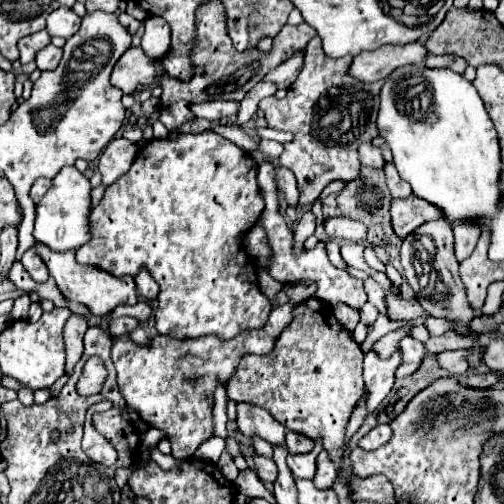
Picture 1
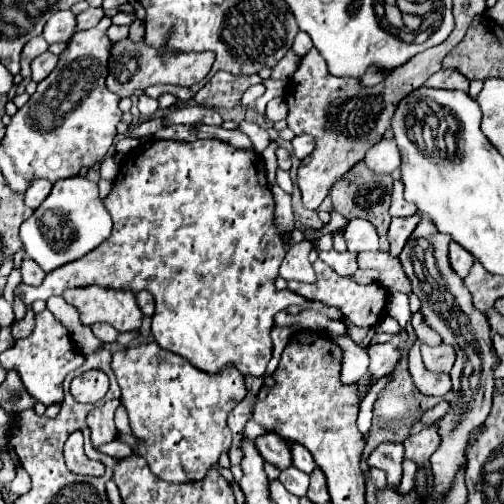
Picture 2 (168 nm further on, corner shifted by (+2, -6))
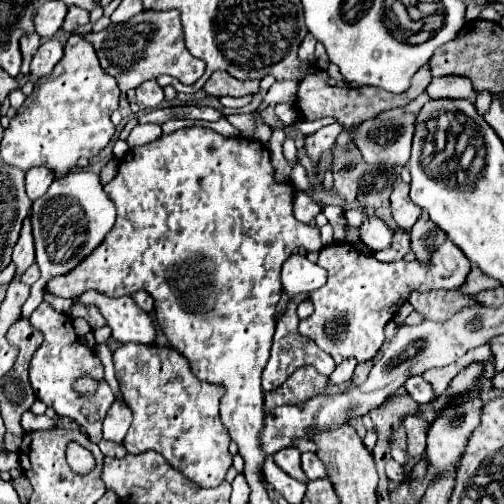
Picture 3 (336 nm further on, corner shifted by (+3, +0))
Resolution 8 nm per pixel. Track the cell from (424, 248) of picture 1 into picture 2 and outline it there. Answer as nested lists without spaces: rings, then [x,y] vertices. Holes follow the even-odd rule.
[[[423,218],[423,222],[413,230],[409,236],[409,242],[405,244],[399,260],[403,266],[403,272],[413,284],[413,292],[421,300],[421,314],[425,322],[441,334],[443,342],[453,346],[457,352],[453,370],[451,370],[451,382],[453,382],[453,398],[451,398],[451,410],[439,420],[439,434],[441,434],[441,446],[431,458],[431,468],[437,478],[437,486],[445,490],[449,482],[453,480],[453,474],[459,466],[465,464],[463,452],[467,446],[469,432],[485,422],[491,410],[491,398],[493,398],[493,368],[497,366],[497,354],[491,344],[491,326],[487,322],[487,316],[481,314],[473,302],[471,294],[463,282],[455,274],[455,270],[449,264],[447,246],[451,238],[449,234],[441,234],[429,218]],[[419,244],[429,244],[429,260],[419,260]]]

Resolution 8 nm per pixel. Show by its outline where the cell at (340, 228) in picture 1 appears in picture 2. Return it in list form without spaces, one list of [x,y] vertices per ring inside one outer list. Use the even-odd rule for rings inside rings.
[[[349,220],[343,232],[347,242],[347,250],[351,252],[365,252],[365,250],[379,250],[379,236],[377,230],[365,220]]]

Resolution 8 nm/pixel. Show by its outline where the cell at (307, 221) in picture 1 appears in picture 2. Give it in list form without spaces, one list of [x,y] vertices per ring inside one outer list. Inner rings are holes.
[[[301,240],[297,244],[293,244],[289,248],[289,252],[285,254],[281,268],[279,268],[279,276],[285,280],[299,280],[299,282],[313,282],[315,274],[311,268],[311,262],[307,260],[309,252],[313,250],[309,240]]]

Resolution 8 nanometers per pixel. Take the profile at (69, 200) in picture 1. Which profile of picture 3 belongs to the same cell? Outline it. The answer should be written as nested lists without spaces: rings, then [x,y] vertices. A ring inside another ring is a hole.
[[[78,170],[58,178],[50,190],[32,206],[32,232],[36,240],[36,264],[42,272],[36,282],[44,288],[52,278],[72,272],[86,256],[90,256],[108,236],[116,222],[116,206],[102,190],[94,172]]]

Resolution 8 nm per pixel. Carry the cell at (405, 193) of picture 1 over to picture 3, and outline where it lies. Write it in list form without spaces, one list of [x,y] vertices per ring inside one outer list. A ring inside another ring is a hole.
[[[400,182],[400,184],[394,188],[392,196],[390,196],[392,216],[394,216],[394,220],[398,222],[398,226],[404,228],[404,230],[410,230],[410,228],[416,224],[416,220],[420,218],[420,212],[422,212],[422,210],[416,208],[416,204],[410,200],[408,192],[410,192],[410,186],[408,186],[406,182]]]

